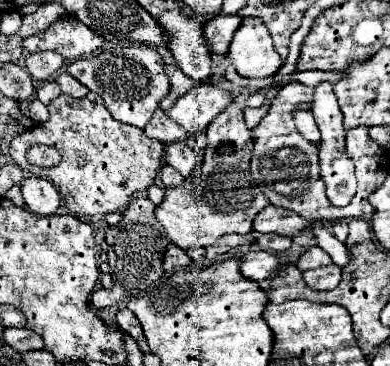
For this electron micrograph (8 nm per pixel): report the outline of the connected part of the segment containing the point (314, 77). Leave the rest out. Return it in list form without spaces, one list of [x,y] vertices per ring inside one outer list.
[[[311,70],[306,72],[297,72],[294,76],[294,80],[301,82],[302,84],[315,87],[319,82],[330,82],[332,85],[341,79],[341,72],[329,72],[329,71],[320,71],[320,70]]]

